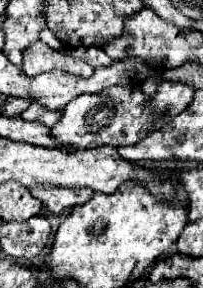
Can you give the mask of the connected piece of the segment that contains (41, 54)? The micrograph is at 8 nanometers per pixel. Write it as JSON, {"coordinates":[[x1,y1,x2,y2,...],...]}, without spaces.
{"coordinates":[[35,42,31,44,27,50,23,50,23,70,25,74,29,76,35,76,35,74,41,74,41,72,51,72,51,70,65,70,69,74,77,74,77,76,85,76,89,78,93,74,93,68,79,60,79,58,71,58,71,56,65,56,63,52,57,52,53,48,49,48,47,44,43,42]]}

